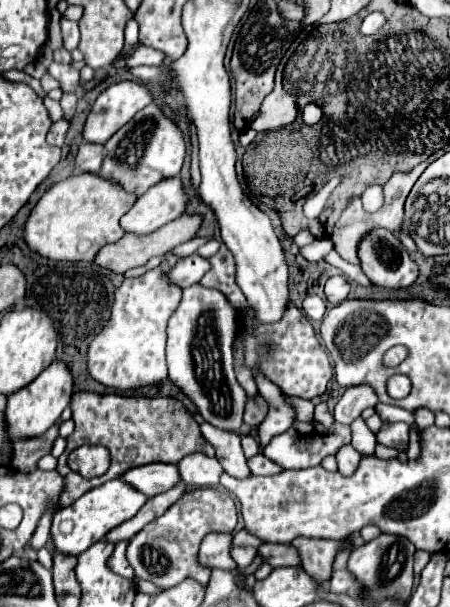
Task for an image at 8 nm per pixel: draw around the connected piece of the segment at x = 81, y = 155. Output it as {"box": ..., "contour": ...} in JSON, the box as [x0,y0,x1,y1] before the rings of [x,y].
{"box":[76,143,104,173],"contour":[[[84,143],[76,155],[76,171],[98,173],[102,167],[102,155],[104,155],[104,145],[98,147],[98,143]]]}

